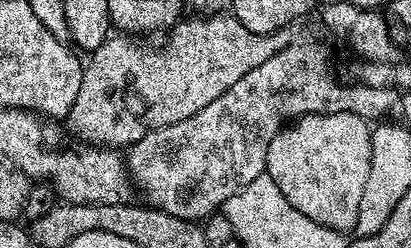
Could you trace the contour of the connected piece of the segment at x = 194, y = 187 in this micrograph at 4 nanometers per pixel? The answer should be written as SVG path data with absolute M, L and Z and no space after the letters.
M315 41L308 45L292 43L277 51L273 59L265 59L261 67L253 67L249 75L237 79L237 83L233 83L225 95L217 95L217 99L213 99L209 107L201 107L197 115L189 115L189 119L181 119L181 123L149 131L145 139L126 150L127 171L131 174L134 188L143 192L142 200L152 209L199 223L216 212L223 202L237 195L245 183L253 183L253 179L265 172L269 143L284 125L305 115L345 113L348 109L362 117L374 119L382 111L386 97L389 97L389 93L385 89L355 87L350 93L345 86L335 82L331 74L331 57L325 46Z

